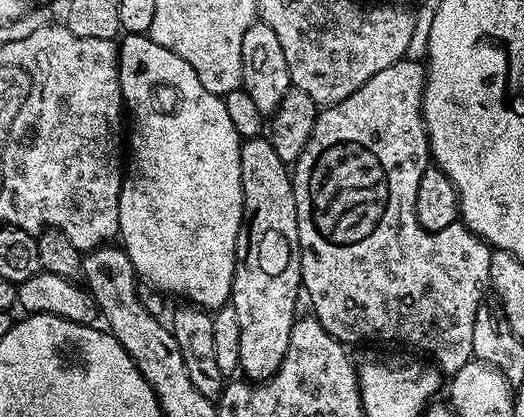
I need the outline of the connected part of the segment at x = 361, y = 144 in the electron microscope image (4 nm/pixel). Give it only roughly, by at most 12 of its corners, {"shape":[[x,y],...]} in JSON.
{"shape":[[425,68],[318,110],[301,285],[340,343],[473,359],[493,251],[415,217]]}

